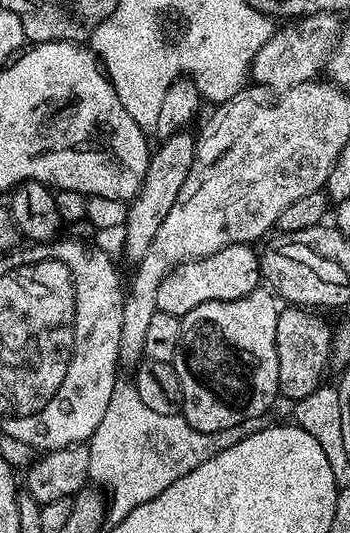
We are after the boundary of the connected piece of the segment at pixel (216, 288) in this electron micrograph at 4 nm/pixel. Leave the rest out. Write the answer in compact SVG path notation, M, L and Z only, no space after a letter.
M236 244L210 256L177 265L163 282L159 282L159 290L155 290L157 311L183 317L195 310L195 306L203 306L203 302L223 302L251 294L262 283L261 261L253 250L250 245Z

